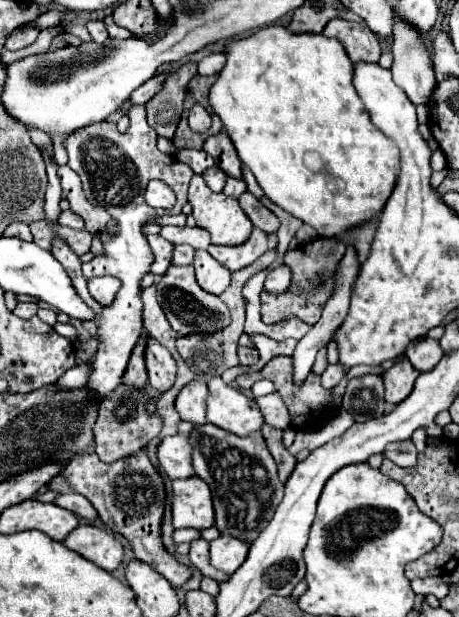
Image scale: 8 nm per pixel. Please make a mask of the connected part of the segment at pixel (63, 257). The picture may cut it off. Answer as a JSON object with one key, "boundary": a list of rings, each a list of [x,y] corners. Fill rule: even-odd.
{"boundary":[[[53,237],[53,243],[51,243],[51,255],[65,267],[65,271],[69,273],[71,281],[73,281],[73,287],[77,289],[77,293],[81,293],[81,297],[85,297],[85,301],[89,301],[89,305],[93,305],[93,309],[97,309],[97,315],[101,315],[101,305],[97,305],[97,301],[91,301],[93,297],[89,297],[89,291],[87,291],[87,281],[81,273],[81,261],[79,257],[71,251],[71,247],[61,239],[61,237]]]}

